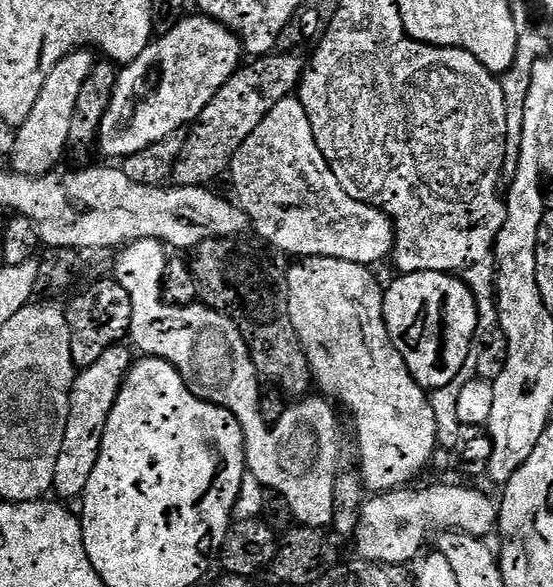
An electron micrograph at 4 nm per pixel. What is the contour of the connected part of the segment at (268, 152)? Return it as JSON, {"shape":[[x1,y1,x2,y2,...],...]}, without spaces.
{"shape":[[296,96,283,99,283,103,275,103,275,107,267,111,263,123,259,123,259,127,255,127,255,131,243,139,243,147,235,151,233,164,227,173,230,178,233,176,233,189,237,192,236,204,249,217,252,232,257,232,279,252,290,253,293,259,330,257,373,267,376,261,384,257,386,260,393,252,393,222,385,213,380,213,367,203,351,199,351,195,343,191,327,159,323,159,323,151,319,151,315,143,305,105]]}

